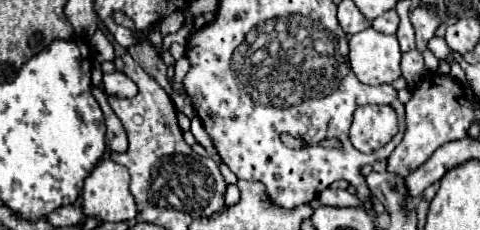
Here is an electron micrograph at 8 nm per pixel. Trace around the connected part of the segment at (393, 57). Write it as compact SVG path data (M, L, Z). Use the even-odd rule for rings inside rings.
M369 26L349 38L351 70L363 84L391 84L401 76L399 60L401 50L395 36L379 34Z

